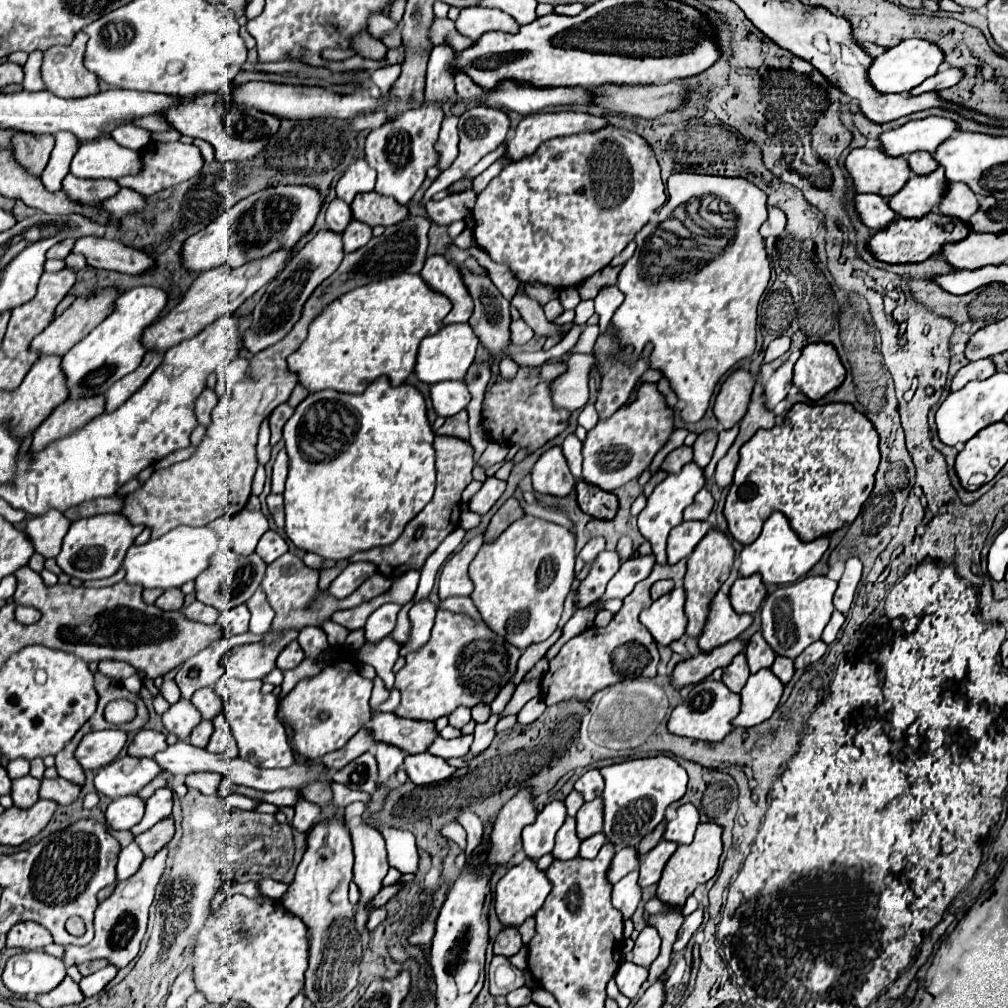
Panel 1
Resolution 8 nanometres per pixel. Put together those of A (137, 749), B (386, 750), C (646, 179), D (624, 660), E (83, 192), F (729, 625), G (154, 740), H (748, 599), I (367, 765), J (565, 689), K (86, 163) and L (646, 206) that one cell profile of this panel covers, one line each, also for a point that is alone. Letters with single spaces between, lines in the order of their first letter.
A G
B
C L
D J
E
F
H
I
K

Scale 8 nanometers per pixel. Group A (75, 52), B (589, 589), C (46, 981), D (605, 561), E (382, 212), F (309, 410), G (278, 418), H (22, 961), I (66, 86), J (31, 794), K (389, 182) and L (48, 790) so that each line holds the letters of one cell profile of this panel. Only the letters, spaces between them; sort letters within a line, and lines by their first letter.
A I
B D
C H
E
F
G
J
K
L

